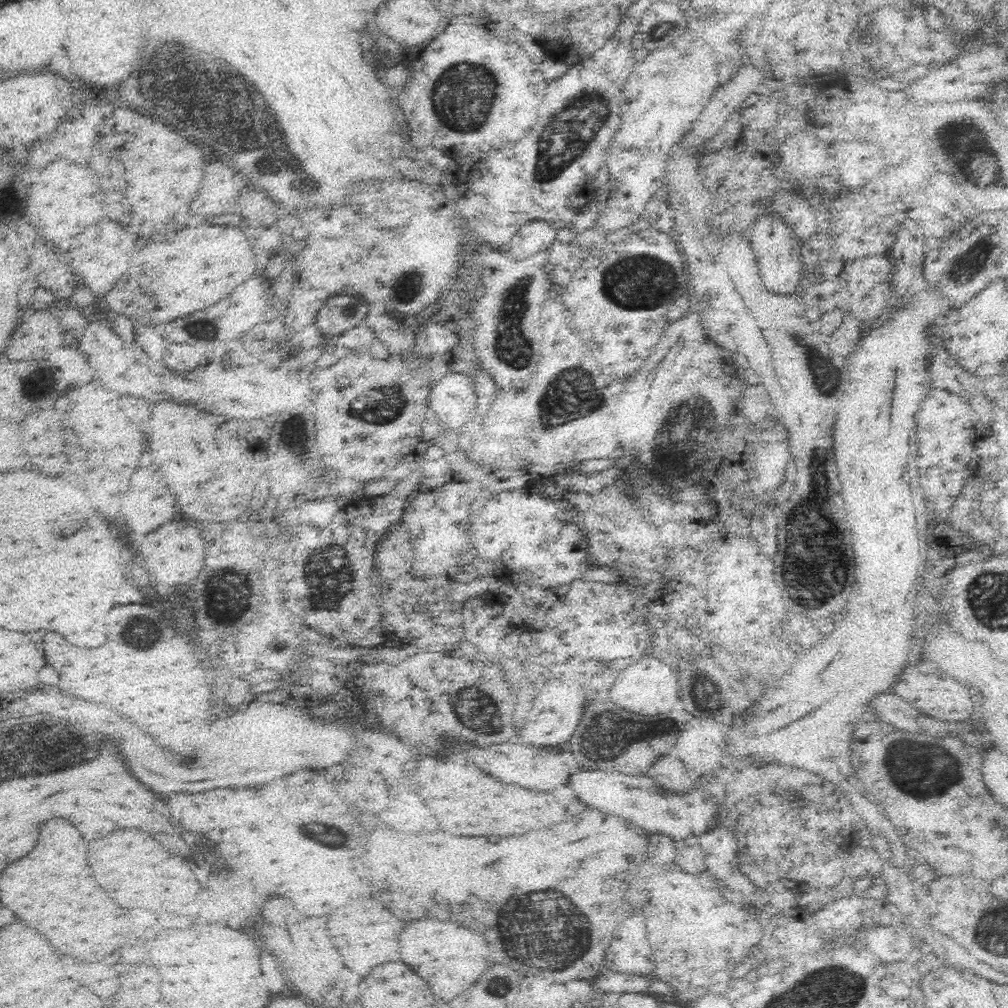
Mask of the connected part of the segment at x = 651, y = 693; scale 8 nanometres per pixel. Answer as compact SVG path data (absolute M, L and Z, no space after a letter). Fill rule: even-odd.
M642 658L640 662L636 662L628 670L624 670L618 677L616 684L612 687L612 700L614 700L614 704L618 704L622 708L630 708L636 714L666 715L674 708L674 702L680 700L681 688L678 686L680 686L680 682L676 680L670 666L666 666L654 658ZM664 694L670 694L670 696L664 696Z

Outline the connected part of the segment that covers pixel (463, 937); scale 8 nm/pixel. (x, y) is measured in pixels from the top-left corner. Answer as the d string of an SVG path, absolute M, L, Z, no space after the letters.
M416 920L400 934L400 960L406 962L432 989L435 1006L462 994L495 963L489 941L458 924L446 920Z

